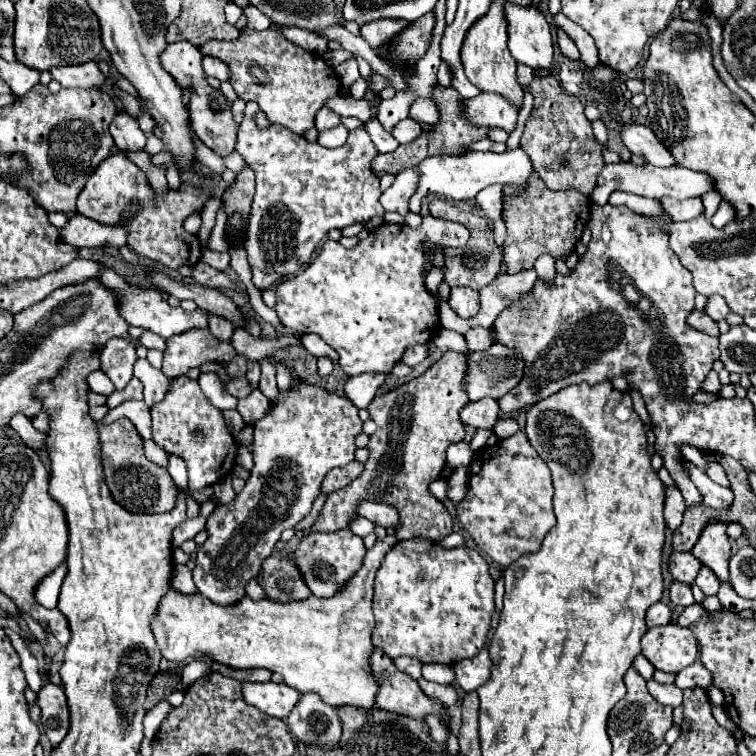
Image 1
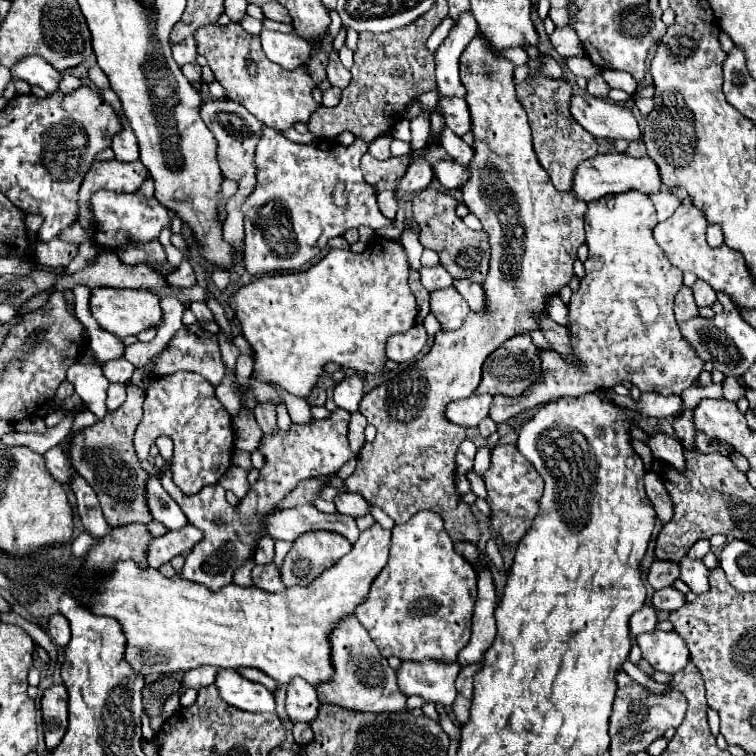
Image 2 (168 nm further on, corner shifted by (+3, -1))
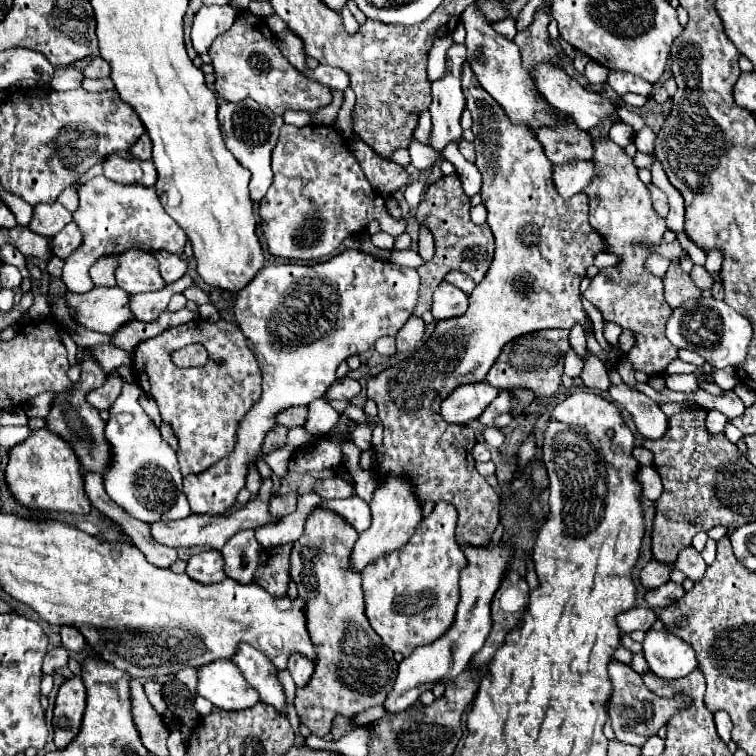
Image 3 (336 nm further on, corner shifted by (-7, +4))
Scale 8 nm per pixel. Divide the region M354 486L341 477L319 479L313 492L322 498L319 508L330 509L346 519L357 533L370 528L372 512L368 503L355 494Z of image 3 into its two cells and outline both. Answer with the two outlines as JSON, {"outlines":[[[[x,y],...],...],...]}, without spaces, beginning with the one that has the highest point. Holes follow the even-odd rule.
{"outlines":[[[[338,476],[331,479],[319,479],[314,485],[313,492],[319,495],[322,500],[347,499],[347,497],[355,495],[354,489],[353,485]]],[[[356,494],[352,497],[347,497],[347,499],[322,500],[318,507],[330,509],[344,517],[346,522],[352,525],[357,533],[363,533],[363,531],[369,529],[372,523],[370,506]]]]}

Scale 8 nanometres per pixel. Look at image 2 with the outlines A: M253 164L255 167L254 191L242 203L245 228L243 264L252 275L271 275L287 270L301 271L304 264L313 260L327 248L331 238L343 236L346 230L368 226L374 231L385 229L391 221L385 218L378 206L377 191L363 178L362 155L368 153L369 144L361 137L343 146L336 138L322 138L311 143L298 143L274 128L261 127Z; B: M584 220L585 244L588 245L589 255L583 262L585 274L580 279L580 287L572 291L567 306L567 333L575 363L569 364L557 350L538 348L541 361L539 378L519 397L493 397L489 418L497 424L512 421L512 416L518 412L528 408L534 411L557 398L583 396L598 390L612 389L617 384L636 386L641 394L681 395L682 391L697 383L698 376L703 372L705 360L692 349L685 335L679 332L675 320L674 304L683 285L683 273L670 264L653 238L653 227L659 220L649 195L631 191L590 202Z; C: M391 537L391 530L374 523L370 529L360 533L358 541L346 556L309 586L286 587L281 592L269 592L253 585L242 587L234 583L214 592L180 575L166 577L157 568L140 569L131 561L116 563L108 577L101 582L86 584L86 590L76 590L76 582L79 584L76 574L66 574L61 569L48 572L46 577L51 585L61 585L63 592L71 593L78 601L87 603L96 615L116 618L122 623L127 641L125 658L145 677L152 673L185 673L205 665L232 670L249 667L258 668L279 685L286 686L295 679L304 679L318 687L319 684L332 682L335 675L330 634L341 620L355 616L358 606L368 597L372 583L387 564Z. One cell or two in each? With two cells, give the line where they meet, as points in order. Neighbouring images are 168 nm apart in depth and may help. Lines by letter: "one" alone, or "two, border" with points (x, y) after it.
A: one
B: one
C: one

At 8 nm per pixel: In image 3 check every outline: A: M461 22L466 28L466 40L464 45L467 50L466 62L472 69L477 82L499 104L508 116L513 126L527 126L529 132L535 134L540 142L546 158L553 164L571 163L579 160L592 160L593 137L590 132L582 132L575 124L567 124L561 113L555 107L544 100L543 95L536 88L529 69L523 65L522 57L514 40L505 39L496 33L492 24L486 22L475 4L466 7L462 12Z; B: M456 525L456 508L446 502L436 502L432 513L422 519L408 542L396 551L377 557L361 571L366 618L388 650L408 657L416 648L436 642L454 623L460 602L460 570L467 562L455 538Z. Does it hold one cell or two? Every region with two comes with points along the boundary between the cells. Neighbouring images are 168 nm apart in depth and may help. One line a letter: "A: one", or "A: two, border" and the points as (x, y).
A: two, border (560, 117), (553, 129), (543, 128), (535, 134)
B: one

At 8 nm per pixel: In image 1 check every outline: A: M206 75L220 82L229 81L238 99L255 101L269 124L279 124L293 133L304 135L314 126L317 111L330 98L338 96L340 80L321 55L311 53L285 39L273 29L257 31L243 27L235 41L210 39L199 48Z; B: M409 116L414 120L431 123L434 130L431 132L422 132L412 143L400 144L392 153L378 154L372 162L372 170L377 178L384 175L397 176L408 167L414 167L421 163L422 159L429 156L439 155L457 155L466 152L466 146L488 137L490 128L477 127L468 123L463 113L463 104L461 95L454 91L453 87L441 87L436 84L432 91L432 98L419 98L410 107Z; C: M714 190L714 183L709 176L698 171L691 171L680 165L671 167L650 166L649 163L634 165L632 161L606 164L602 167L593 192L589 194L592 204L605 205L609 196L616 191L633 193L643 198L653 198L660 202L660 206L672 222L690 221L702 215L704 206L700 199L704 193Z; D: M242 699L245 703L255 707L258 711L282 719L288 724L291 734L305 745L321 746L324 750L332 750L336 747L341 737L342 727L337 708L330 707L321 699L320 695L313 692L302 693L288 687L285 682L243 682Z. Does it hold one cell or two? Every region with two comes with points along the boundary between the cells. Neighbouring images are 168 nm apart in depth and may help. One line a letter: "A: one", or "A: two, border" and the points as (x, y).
A: two, border (204, 56), (208, 54), (218, 58), (228, 68), (229, 80)
B: two, border (432, 98), (439, 114), (439, 121), (433, 124)
C: two, border (699, 198), (693, 196), (679, 200), (671, 197), (662, 197), (659, 201)
D: two, border (301, 694), (293, 707), (285, 720)

